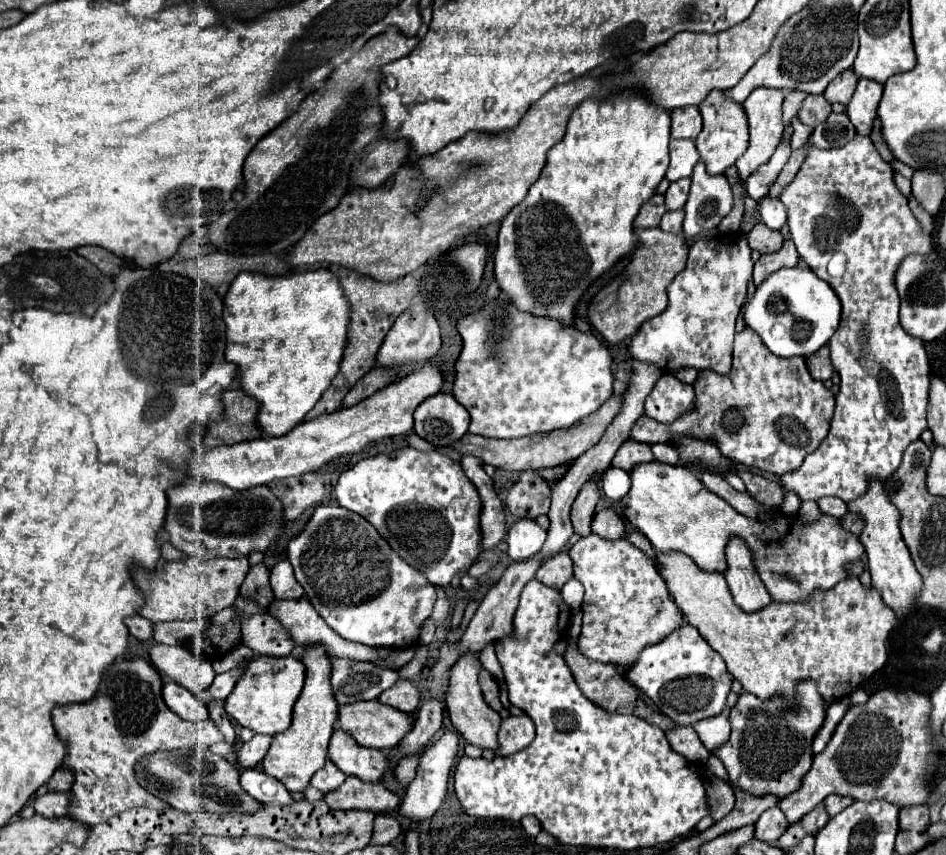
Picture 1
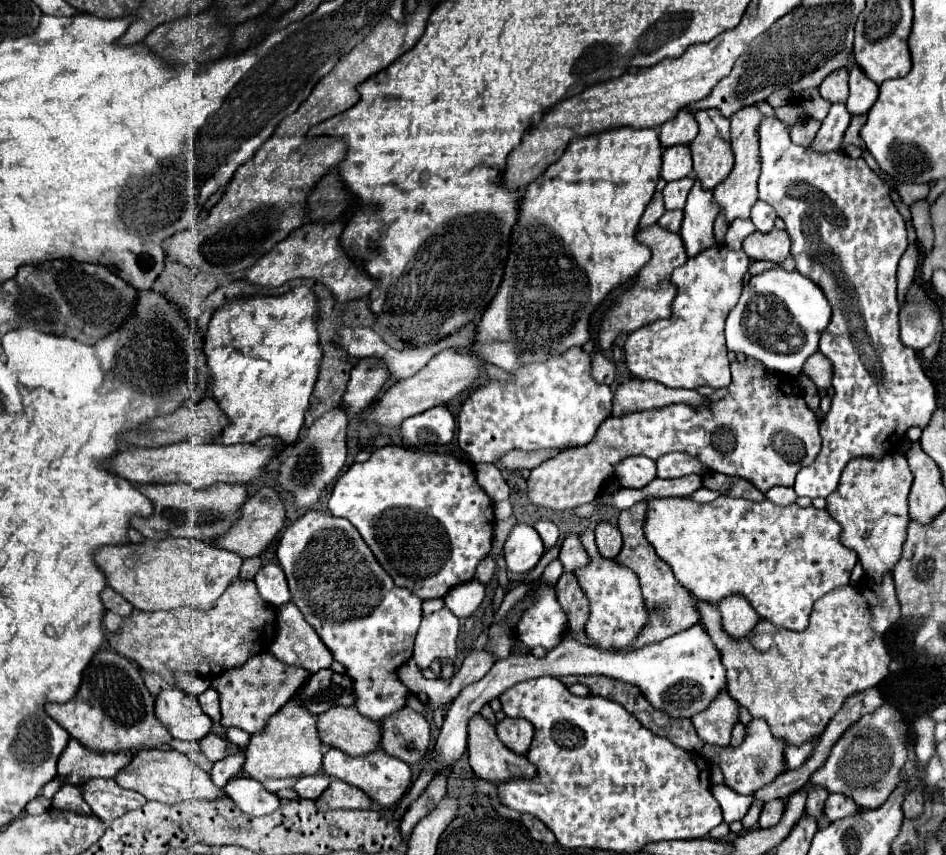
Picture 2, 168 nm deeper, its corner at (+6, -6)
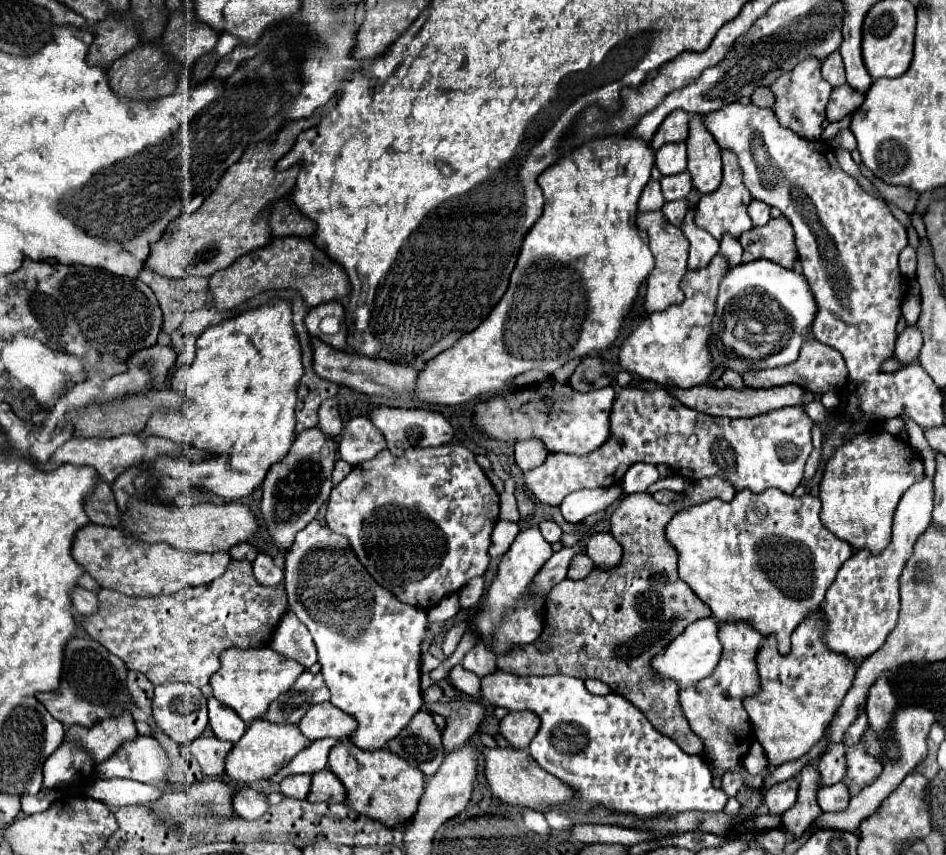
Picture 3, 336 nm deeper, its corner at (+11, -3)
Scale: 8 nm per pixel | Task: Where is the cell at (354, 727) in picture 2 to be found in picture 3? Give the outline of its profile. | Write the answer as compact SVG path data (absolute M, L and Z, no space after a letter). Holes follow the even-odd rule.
M330 701L312 705L308 713L298 723L302 735L310 741L332 737L338 741L346 741L356 731L356 719L340 709L336 709Z

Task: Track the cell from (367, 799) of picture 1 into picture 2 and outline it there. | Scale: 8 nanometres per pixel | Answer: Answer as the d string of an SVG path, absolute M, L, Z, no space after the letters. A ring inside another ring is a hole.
M333 780L329 788L315 800L317 808L333 810L333 808L351 808L351 810L369 810L373 802L359 788L349 786L347 782Z

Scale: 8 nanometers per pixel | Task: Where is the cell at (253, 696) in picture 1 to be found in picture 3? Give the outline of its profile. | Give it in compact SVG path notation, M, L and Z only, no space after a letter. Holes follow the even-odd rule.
M270 647L226 649L224 653L220 653L220 669L210 677L212 695L220 703L234 709L248 723L248 721L262 717L266 713L268 705L278 695L286 693L302 671L304 671L304 665L276 653Z

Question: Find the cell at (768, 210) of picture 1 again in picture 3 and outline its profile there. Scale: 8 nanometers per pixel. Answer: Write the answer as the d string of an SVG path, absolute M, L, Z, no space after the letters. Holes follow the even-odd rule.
M756 199L750 201L750 205L748 205L748 213L750 213L754 225L766 225L766 223L770 221L770 207L768 207L766 203L756 201Z

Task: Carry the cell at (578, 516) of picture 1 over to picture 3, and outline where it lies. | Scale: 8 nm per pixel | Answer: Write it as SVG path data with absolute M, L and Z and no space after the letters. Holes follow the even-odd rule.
M582 553L582 555L574 557L574 561L572 561L570 569L568 569L568 579L572 579L572 581L584 579L584 577L588 577L588 573L592 569L594 569L594 563L586 557L586 553Z

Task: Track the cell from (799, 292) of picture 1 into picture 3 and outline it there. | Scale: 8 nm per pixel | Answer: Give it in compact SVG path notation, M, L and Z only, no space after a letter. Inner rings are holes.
M766 259L730 267L726 277L720 281L716 315L712 321L712 333L716 337L716 343L710 343L712 363L716 369L722 371L732 369L738 375L744 375L746 371L762 371L780 365L790 365L798 359L802 343L812 335L814 315L816 315L816 305L804 275L784 269Z

